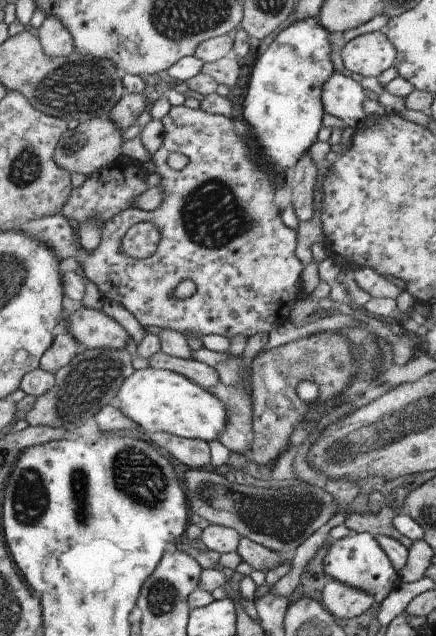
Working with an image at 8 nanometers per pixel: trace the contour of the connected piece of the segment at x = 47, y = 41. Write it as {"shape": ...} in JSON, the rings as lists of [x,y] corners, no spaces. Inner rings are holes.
{"shape":[[[52,16],[46,17],[38,28],[37,39],[41,51],[49,57],[68,56],[74,51],[73,40],[67,28]]]}

